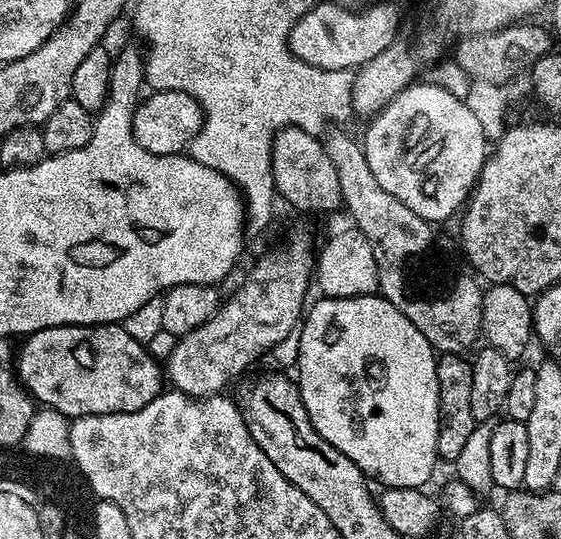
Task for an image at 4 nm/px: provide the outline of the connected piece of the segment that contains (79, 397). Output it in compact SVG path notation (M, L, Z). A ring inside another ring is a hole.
M116 323L45 327L25 336L23 343L26 344L16 351L16 374L22 386L43 408L58 410L64 416L132 413L144 409L148 401L161 395L164 390L164 371L159 360L157 363L140 341L130 337Z

